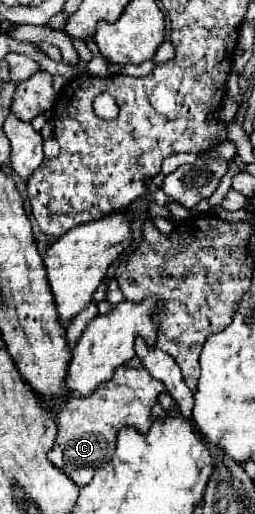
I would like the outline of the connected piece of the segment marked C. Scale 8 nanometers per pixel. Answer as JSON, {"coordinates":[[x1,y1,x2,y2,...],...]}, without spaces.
{"coordinates":[[121,366,117,376,109,384,101,384,89,396,71,396,59,410,59,432,55,446,49,452,49,460,61,468,79,488,89,484,95,468,103,468,115,454,117,432,125,426,135,428,137,432,147,432,151,428,151,408,157,402,159,394,165,392,165,386,149,376,149,372]]}

